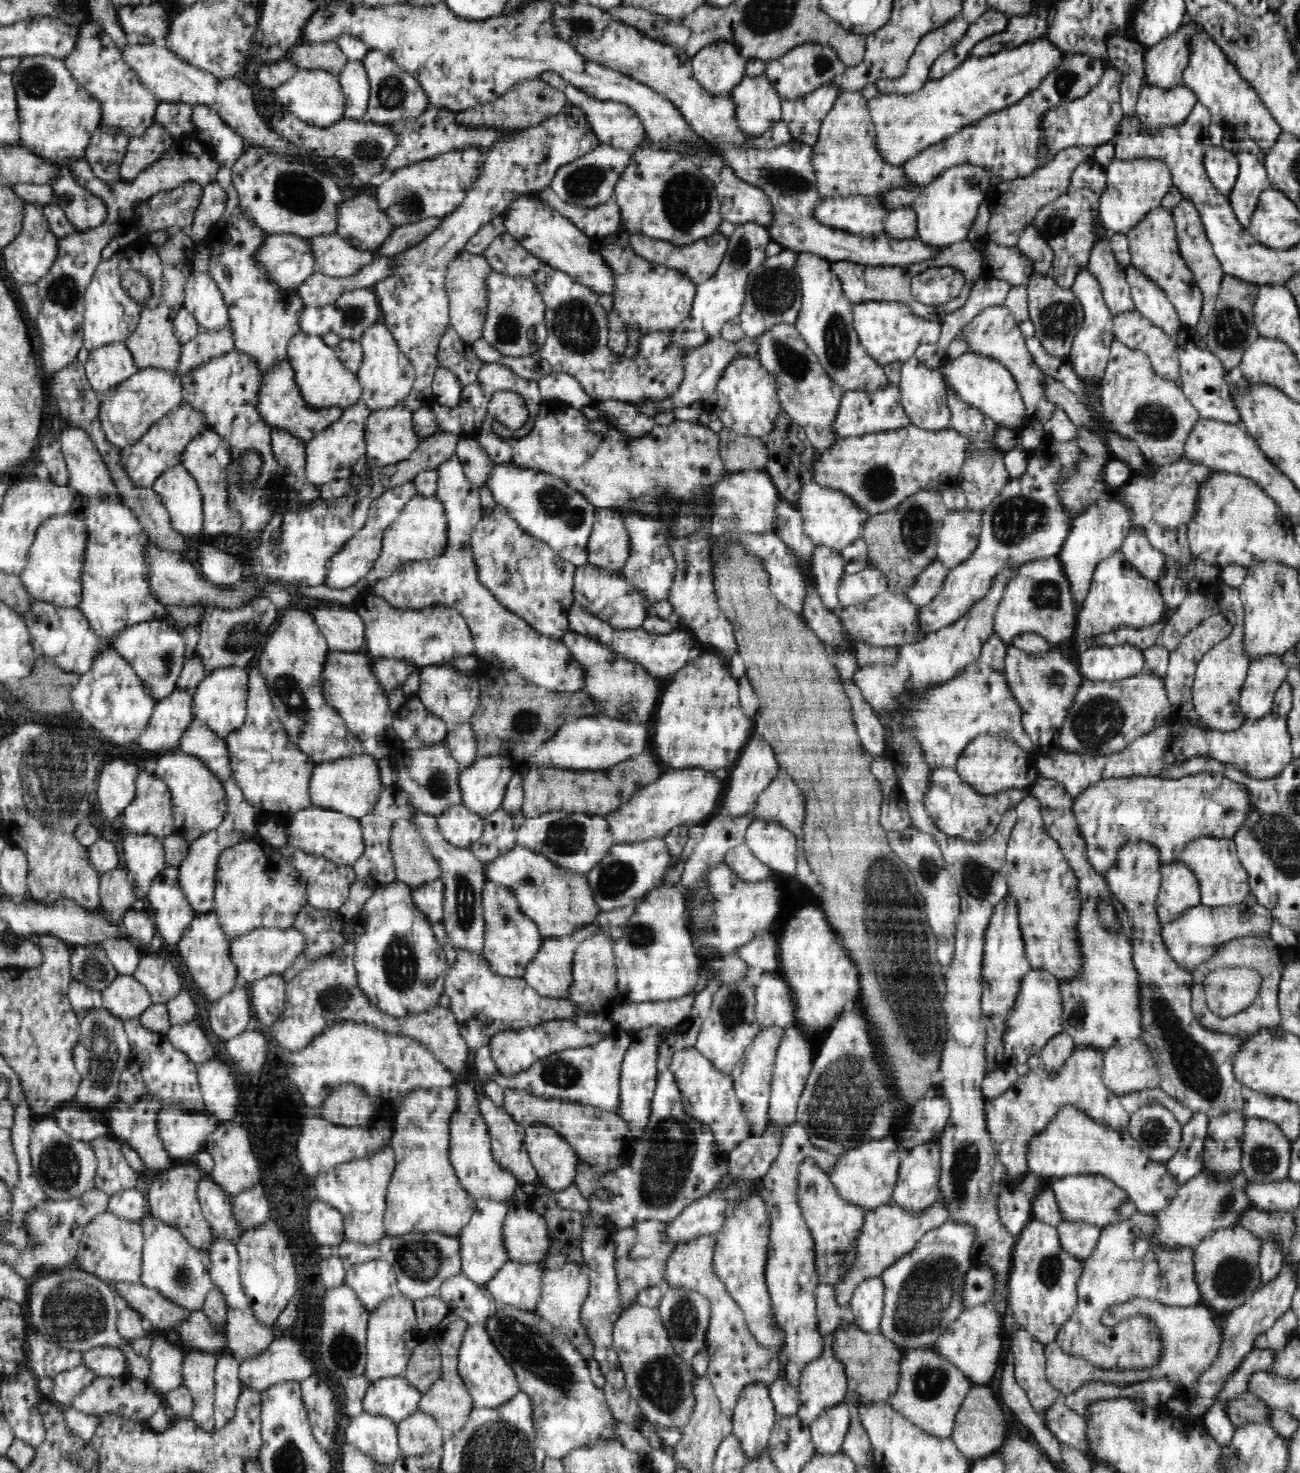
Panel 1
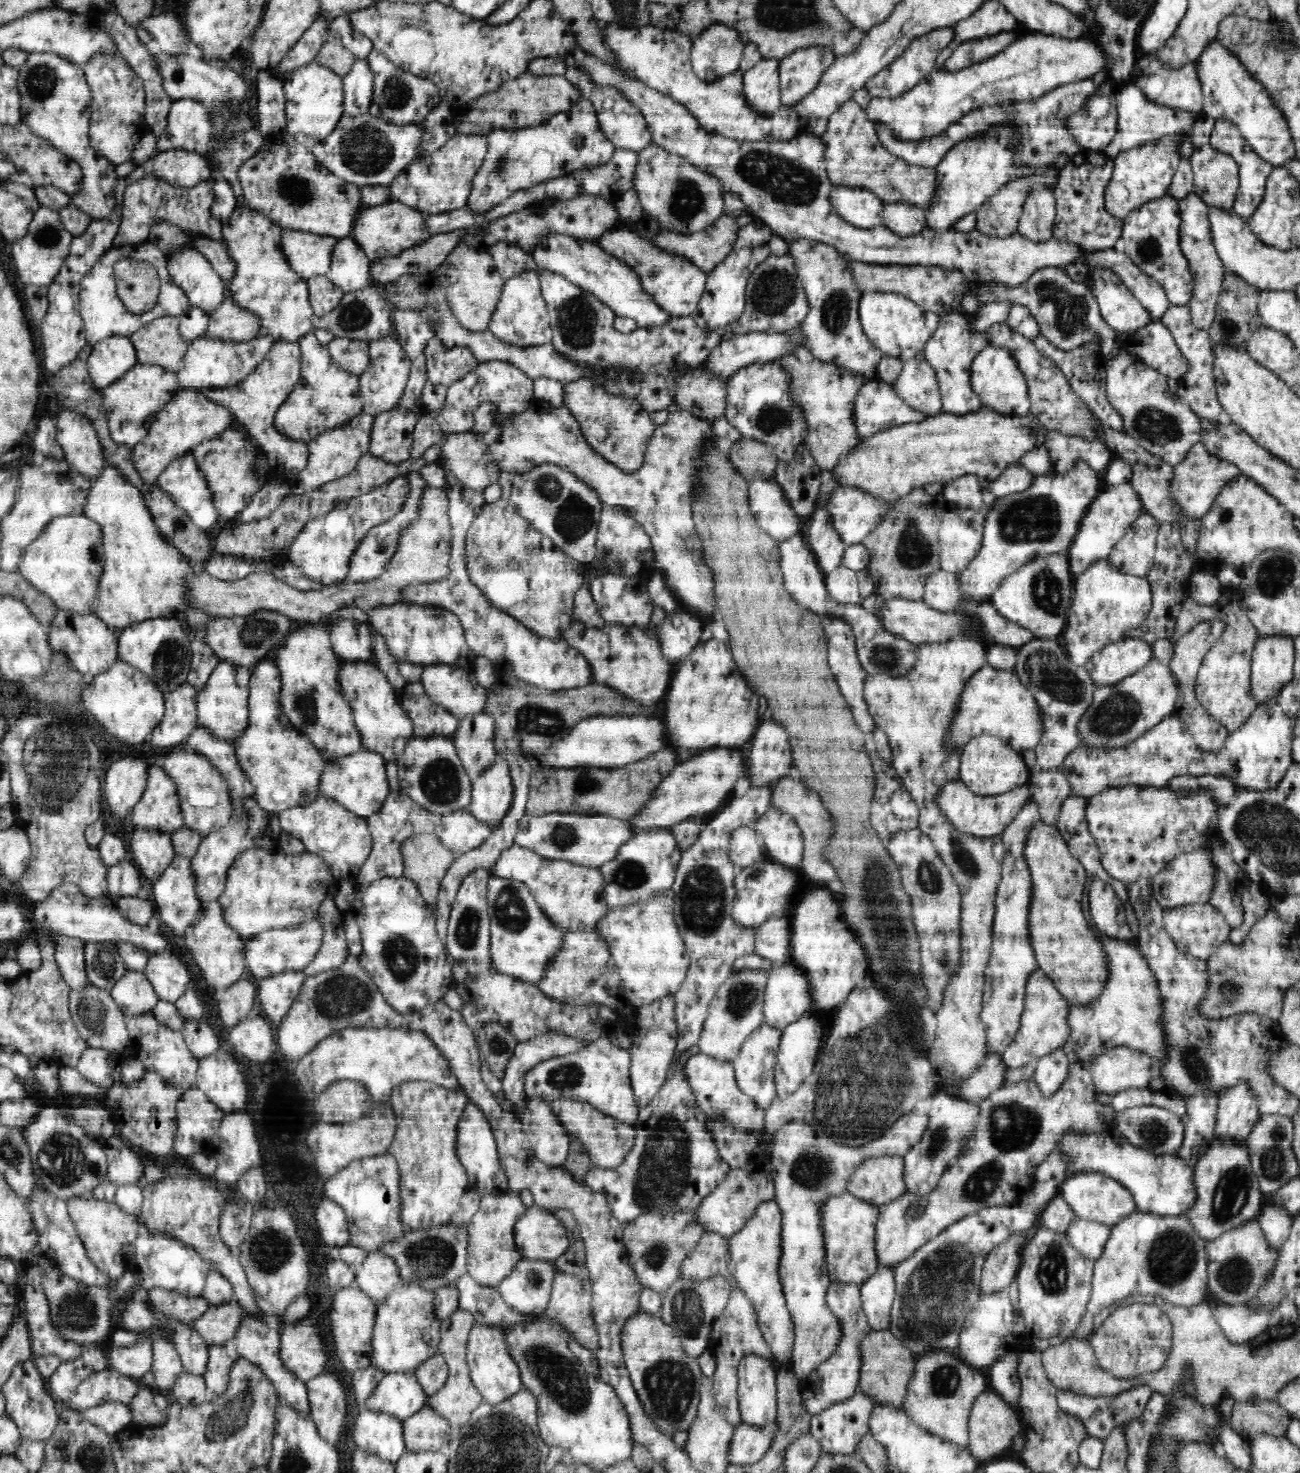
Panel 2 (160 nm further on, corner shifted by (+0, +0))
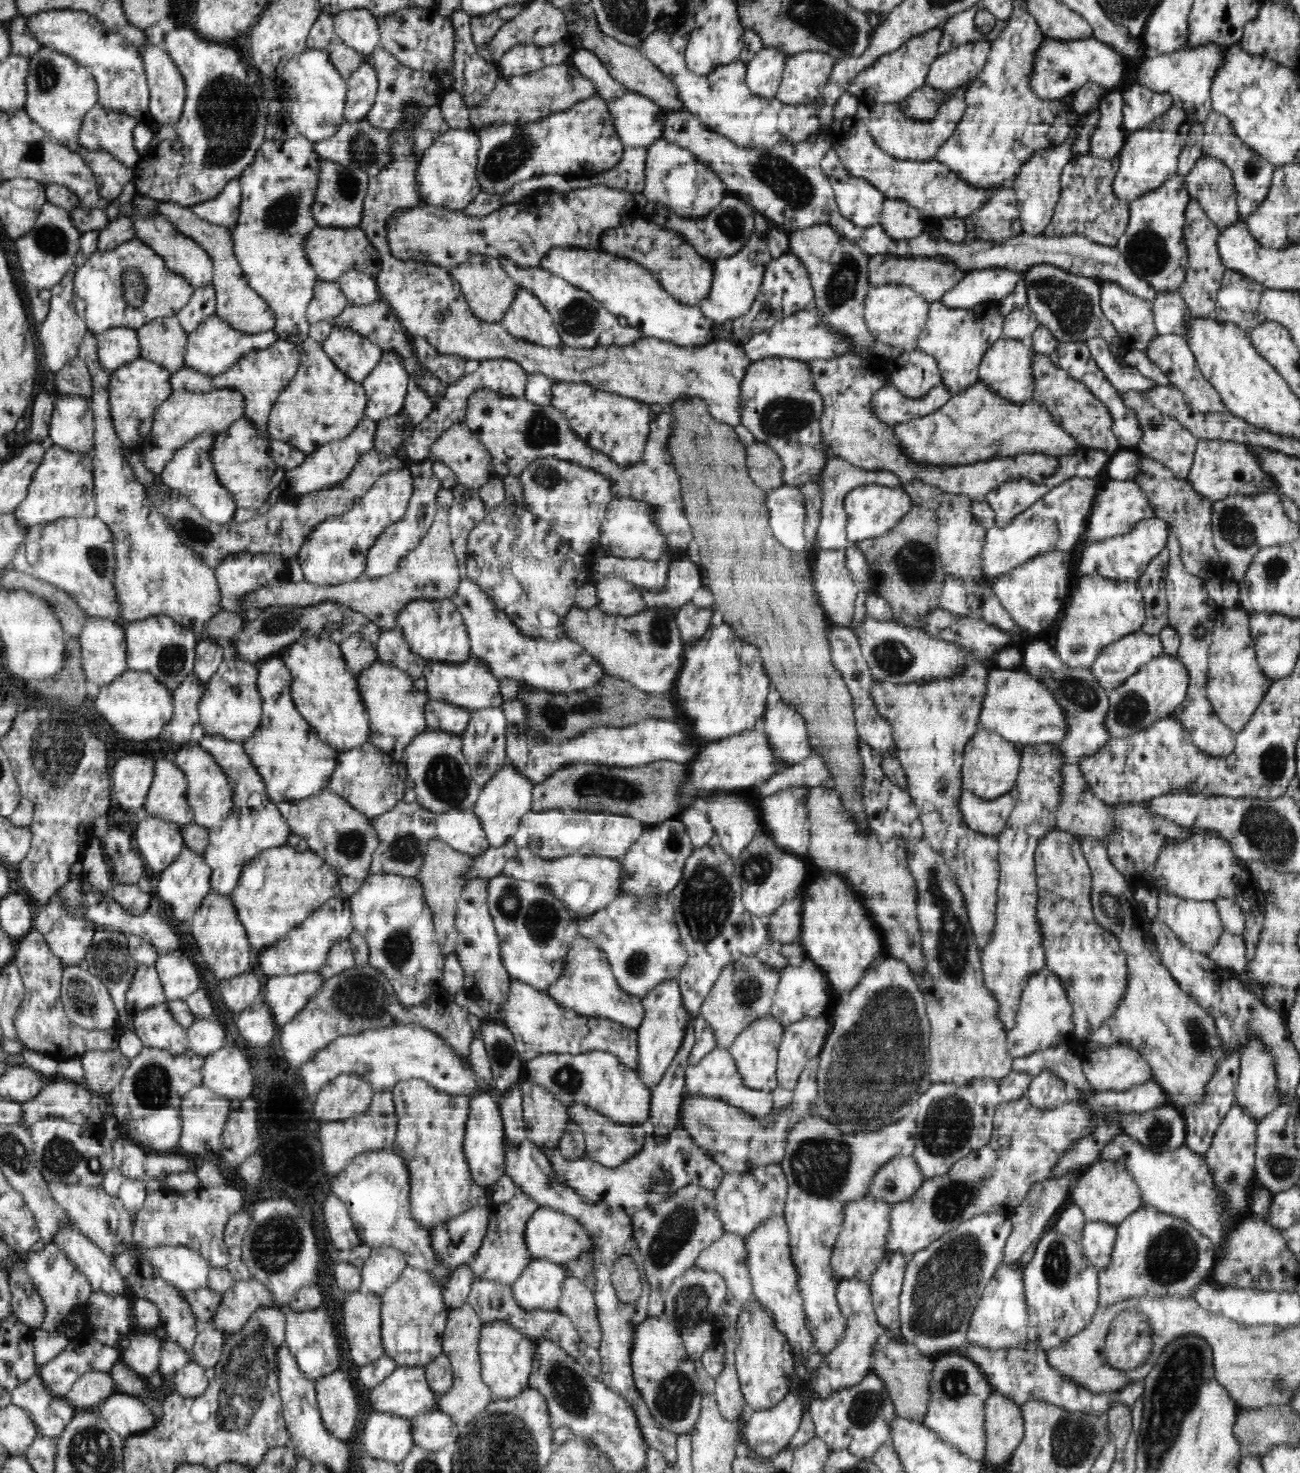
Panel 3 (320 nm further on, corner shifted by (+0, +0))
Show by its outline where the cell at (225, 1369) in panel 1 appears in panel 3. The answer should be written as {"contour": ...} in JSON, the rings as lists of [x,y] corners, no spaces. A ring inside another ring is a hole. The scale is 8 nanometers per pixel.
{"contour":[[[208,1319],[204,1323],[204,1329],[196,1332],[194,1344],[192,1344],[192,1357],[194,1362],[210,1371],[214,1364],[220,1360],[224,1333],[220,1333],[212,1320]]]}

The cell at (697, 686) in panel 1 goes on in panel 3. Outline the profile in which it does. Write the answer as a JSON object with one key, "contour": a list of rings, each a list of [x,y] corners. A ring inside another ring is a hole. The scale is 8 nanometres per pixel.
{"contour":[[[726,622],[711,624],[702,638],[687,644],[676,681],[676,698],[692,732],[700,740],[722,740],[758,724],[767,710],[770,678],[758,662],[758,650],[746,646]]]}

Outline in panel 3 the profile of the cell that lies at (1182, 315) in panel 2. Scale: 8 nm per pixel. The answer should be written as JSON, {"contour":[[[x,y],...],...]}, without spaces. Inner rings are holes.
{"contour":[[[1178,291],[1173,293],[1156,293],[1153,306],[1153,319],[1160,335],[1168,333],[1182,334],[1182,324],[1190,316],[1187,304]]]}

